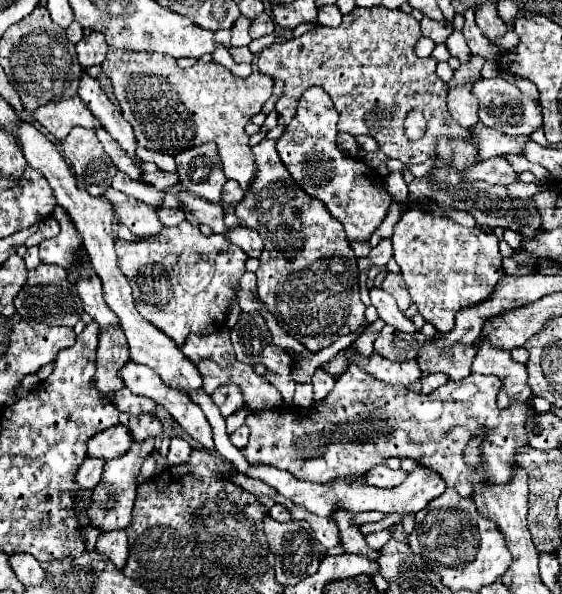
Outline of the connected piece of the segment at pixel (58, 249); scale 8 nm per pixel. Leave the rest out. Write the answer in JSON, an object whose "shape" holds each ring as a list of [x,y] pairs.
{"shape":[[[55,207],[53,217],[59,221],[61,233],[53,239],[41,241],[41,245],[39,245],[41,261],[43,263],[53,263],[53,265],[68,270],[73,266],[73,259],[75,259],[77,251],[81,249],[81,239],[77,235],[73,223],[69,221],[69,215],[61,207]]]}

